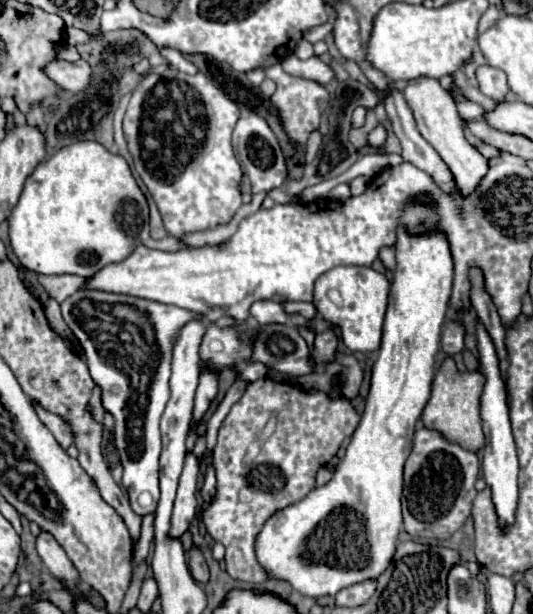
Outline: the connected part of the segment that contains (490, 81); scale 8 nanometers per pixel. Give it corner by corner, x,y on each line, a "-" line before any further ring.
480,66
476,70
476,78
478,78
478,86
480,92
492,100
504,100
504,96
508,94
508,82
506,82
506,74
498,68
492,66

